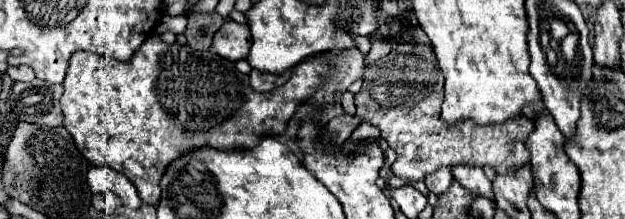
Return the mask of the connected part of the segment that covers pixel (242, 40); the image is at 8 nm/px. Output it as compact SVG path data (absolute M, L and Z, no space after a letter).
M225 20L225 24L213 36L213 52L231 62L247 58L249 48L251 48L251 32L247 24Z

